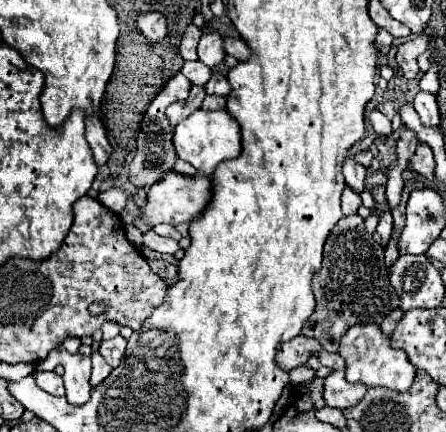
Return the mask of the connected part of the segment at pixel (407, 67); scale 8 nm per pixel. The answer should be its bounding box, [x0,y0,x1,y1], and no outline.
[397,33,429,79]

